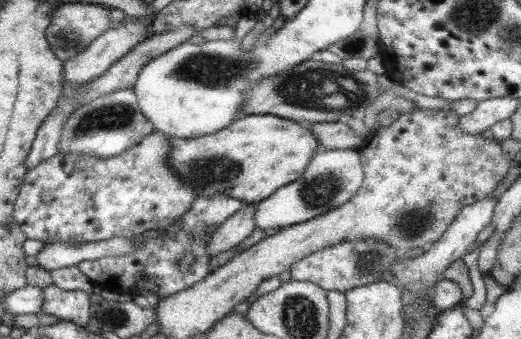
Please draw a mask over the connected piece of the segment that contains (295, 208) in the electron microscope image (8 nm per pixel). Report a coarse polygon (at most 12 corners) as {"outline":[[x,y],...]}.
{"outline":[[318,151],[256,204],[257,229],[308,221],[361,187],[359,151]]}

